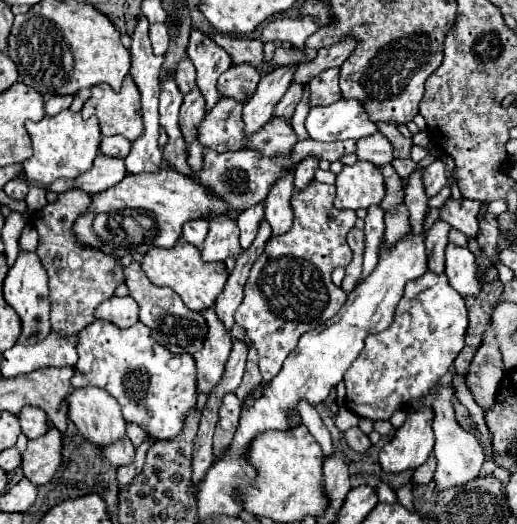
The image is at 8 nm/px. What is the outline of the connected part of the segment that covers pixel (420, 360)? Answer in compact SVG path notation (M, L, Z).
M425 272L421 278L407 282L393 324L385 332L379 332L377 336L367 336L363 352L347 370L347 376L343 380L347 388L345 406L361 418L389 420L397 408L403 406L411 408L415 404L421 404L431 390L439 388L441 378L453 366L455 356L465 344L465 330L467 330L465 300L449 286L445 274Z

